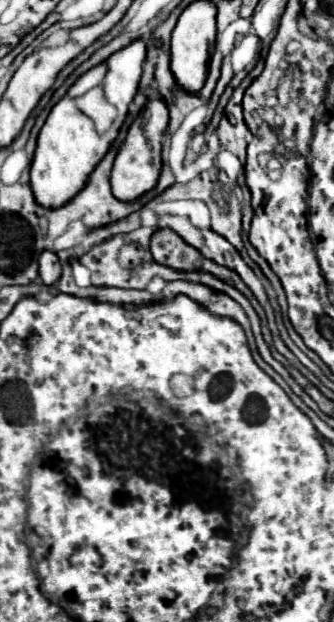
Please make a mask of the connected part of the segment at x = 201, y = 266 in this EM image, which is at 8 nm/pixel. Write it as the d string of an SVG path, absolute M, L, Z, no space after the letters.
M156 229L152 233L152 243L150 243L150 251L154 255L154 261L168 265L172 269L182 269L182 271L210 271L216 277L220 277L222 281L234 285L236 289L240 289L250 301L252 305L258 305L254 293L244 285L244 281L240 279L240 275L228 267L222 267L218 263L214 263L212 259L206 259L196 247L188 245L178 233L174 233L172 229Z

